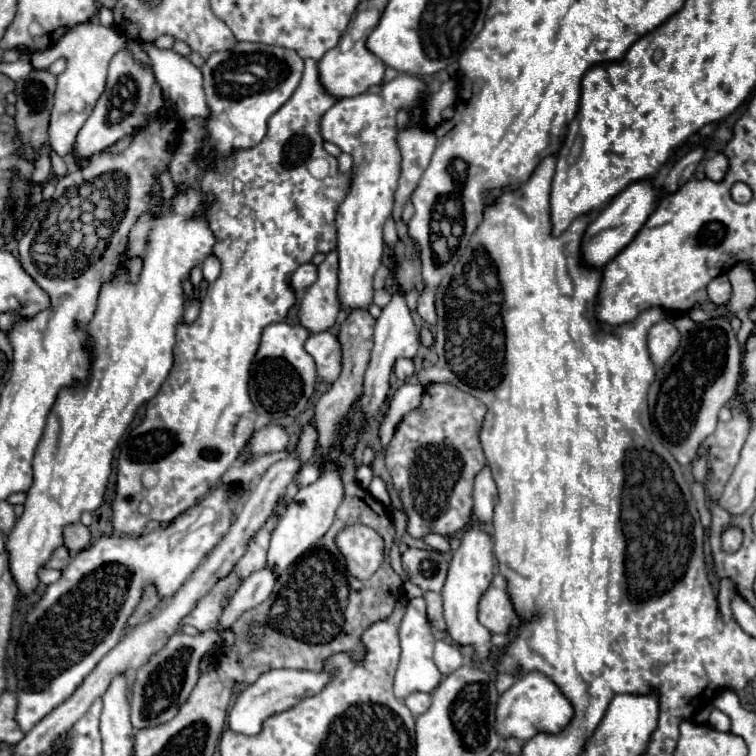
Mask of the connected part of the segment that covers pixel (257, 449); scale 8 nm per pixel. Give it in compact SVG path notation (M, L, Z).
M266 425L264 429L256 431L250 443L250 453L256 455L264 455L264 453L276 453L276 451L284 451L288 445L288 435L282 427L278 425Z

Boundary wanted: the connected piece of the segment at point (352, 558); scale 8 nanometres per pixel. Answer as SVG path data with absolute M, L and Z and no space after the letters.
M368 525L344 527L334 543L346 559L348 573L356 579L370 579L384 561L384 539Z

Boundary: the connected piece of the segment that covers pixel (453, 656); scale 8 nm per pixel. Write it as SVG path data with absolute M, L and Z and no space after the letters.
M436 641L436 649L434 649L434 663L440 669L442 675L450 675L456 669L460 669L460 665L464 663L464 657L460 655L460 651L456 647L452 647L450 643L444 641Z

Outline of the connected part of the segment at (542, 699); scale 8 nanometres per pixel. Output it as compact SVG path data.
M528 671L518 677L518 681L500 695L498 711L496 711L496 729L502 737L516 737L516 739L532 739L538 733L558 735L562 733L574 717L572 703L564 697L564 693L554 685L540 671Z

